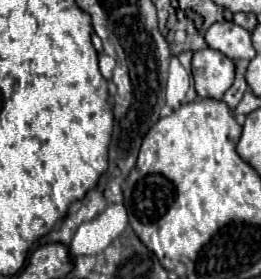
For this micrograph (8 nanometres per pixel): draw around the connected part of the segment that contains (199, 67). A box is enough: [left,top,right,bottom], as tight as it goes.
[193,48,235,100]

